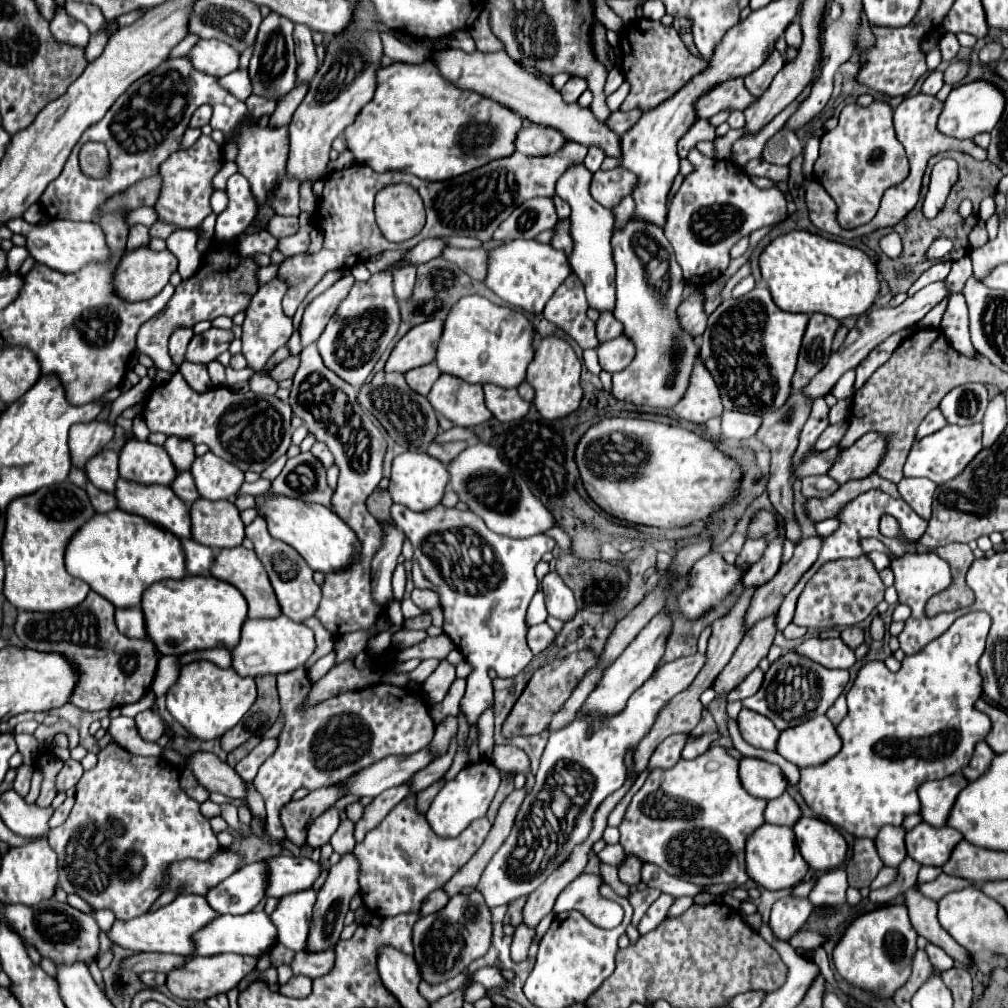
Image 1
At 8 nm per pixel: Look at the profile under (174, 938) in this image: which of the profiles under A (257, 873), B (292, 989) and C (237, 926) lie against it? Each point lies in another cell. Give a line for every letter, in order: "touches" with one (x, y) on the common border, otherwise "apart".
A: touches (210, 906)
B: apart
C: touches (196, 932)

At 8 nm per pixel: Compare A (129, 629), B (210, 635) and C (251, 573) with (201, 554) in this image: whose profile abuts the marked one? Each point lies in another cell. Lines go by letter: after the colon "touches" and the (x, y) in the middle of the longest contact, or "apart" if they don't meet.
A: apart
B: touches (198, 574)
C: touches (212, 563)

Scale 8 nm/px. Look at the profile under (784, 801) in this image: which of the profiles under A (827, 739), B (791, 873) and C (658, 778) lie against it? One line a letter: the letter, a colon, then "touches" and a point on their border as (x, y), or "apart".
A: apart
B: touches (778, 824)
C: touches (764, 811)

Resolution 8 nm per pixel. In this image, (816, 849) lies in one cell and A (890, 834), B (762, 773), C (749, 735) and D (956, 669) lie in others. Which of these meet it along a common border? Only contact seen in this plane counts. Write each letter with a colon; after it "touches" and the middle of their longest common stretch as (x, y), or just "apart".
A: apart
B: apart
C: apart
D: touches (830, 823)

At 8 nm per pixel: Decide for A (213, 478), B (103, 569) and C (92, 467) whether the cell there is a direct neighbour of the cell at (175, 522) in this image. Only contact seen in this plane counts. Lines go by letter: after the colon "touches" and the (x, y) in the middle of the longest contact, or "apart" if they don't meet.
A: apart
B: touches (150, 522)
C: touches (113, 483)

